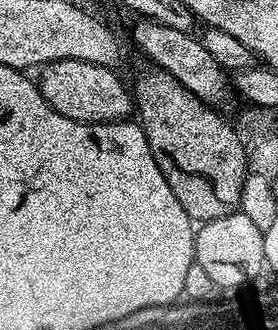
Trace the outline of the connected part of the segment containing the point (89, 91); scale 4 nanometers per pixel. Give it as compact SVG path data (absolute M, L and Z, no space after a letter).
M61 59L51 65L42 66L37 84L41 95L61 115L74 121L98 123L101 121L121 121L133 113L133 93L119 82L115 69L106 69L88 61Z

